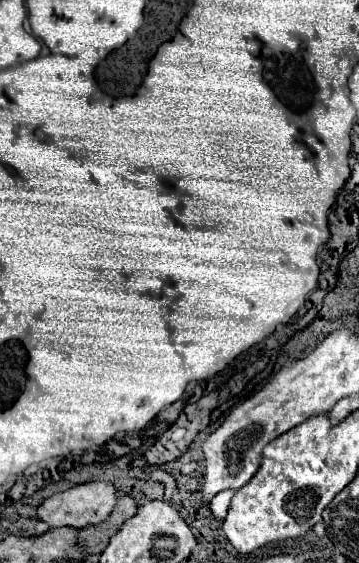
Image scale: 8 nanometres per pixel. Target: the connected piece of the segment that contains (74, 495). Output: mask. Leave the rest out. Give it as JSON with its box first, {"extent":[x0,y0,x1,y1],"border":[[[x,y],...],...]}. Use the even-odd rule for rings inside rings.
{"extent":[39,480,119,528],"border":[[[93,480],[93,482],[85,482],[85,484],[77,484],[65,492],[53,494],[49,496],[39,508],[39,518],[45,520],[51,528],[61,528],[61,526],[75,526],[75,528],[85,528],[89,524],[99,524],[103,522],[111,510],[115,508],[119,500],[119,492],[117,486],[111,482],[103,482],[103,480]]]}

